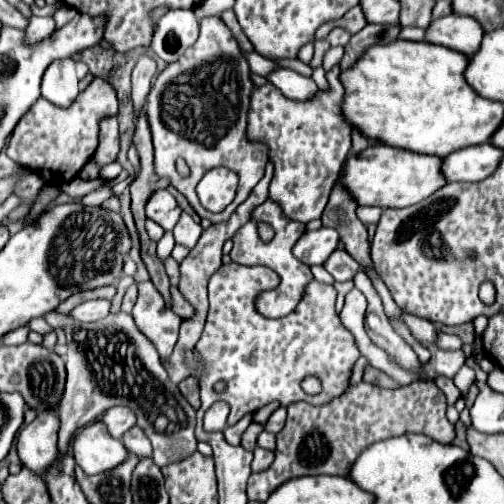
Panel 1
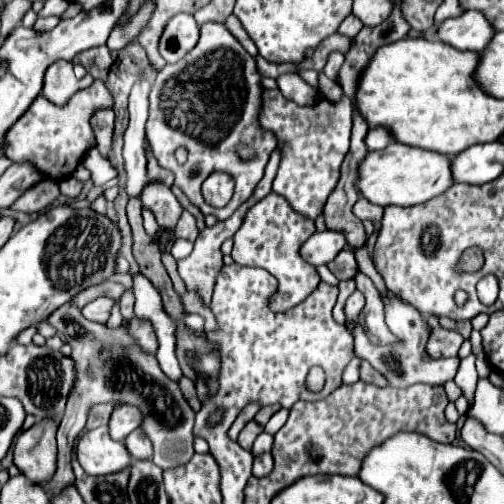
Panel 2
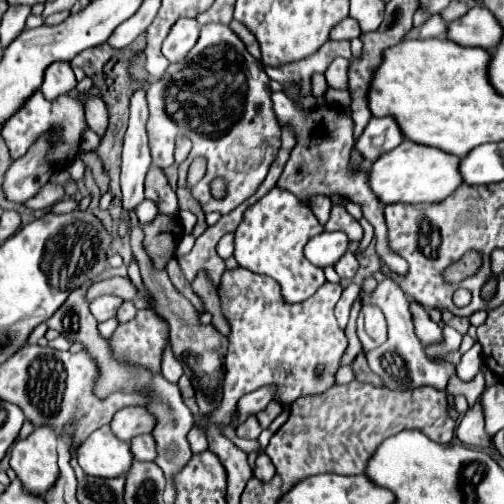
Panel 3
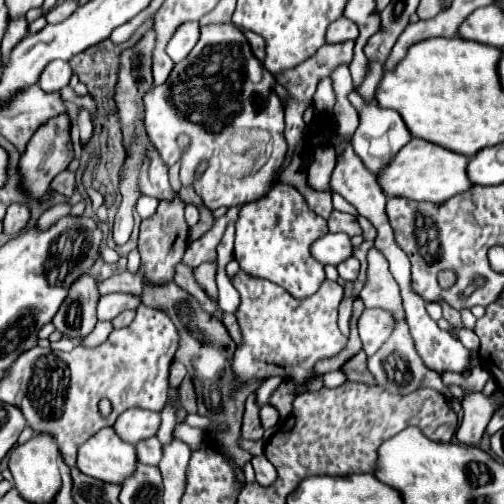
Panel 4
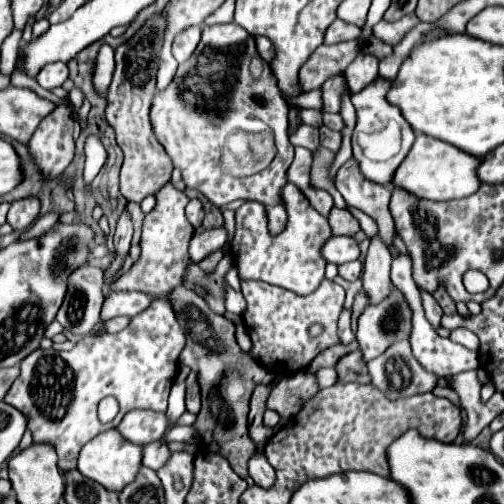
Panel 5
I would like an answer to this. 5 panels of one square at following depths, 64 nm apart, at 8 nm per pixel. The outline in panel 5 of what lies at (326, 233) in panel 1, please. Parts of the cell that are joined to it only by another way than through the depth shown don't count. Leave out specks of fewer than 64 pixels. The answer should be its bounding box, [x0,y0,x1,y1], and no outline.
[320,236,360,264]

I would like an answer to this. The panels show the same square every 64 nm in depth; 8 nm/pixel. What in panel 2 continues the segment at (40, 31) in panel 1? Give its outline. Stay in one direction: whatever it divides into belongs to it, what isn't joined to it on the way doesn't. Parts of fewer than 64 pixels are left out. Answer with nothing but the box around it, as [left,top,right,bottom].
[34,16,60,32]

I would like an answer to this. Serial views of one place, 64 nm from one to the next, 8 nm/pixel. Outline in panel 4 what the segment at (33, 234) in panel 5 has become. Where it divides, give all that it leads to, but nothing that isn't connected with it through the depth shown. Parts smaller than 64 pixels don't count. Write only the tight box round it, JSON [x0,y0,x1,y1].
[38,202,72,230]

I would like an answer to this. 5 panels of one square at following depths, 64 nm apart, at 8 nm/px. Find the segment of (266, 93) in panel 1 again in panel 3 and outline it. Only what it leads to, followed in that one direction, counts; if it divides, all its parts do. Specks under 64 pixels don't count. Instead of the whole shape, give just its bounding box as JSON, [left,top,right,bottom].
[272,92,408,274]

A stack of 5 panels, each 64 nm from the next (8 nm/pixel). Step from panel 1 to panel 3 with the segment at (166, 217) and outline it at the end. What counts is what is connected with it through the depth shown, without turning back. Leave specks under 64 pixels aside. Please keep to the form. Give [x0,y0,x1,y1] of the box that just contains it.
[144,166,180,218]

